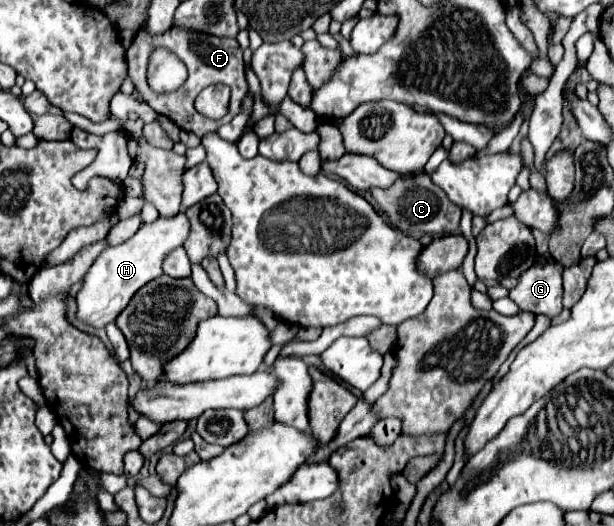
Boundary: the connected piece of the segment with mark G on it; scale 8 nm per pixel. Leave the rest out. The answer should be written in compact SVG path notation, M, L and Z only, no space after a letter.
M555 262L531 266L519 278L519 284L509 292L511 300L515 300L521 310L533 312L535 316L543 314L555 318L563 310L561 272L563 266Z

